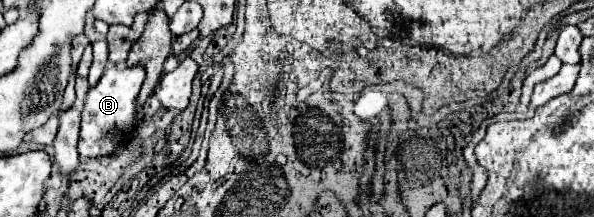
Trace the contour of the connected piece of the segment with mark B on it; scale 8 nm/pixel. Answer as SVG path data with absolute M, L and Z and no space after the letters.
M110 63L106 67L98 85L88 91L86 105L82 111L82 127L78 141L78 153L82 157L96 157L110 153L124 141L128 141L128 137L132 137L136 125L136 97L142 81L144 81L144 69L140 65L120 69Z

